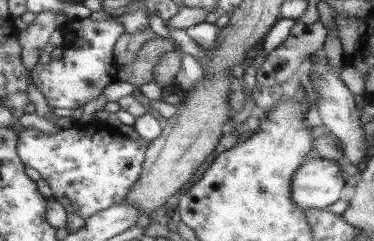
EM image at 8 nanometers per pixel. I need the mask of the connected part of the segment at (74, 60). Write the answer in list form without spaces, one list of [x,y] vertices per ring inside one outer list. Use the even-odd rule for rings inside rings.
[[[114,18],[107,21],[98,19],[98,49],[92,45],[82,49],[66,49],[62,59],[58,58],[58,61],[52,60],[46,64],[36,63],[32,67],[33,83],[44,94],[48,105],[60,109],[83,107],[97,99],[108,85],[117,81],[120,66],[114,59],[112,50],[116,41],[124,33],[122,23],[118,23]]]

